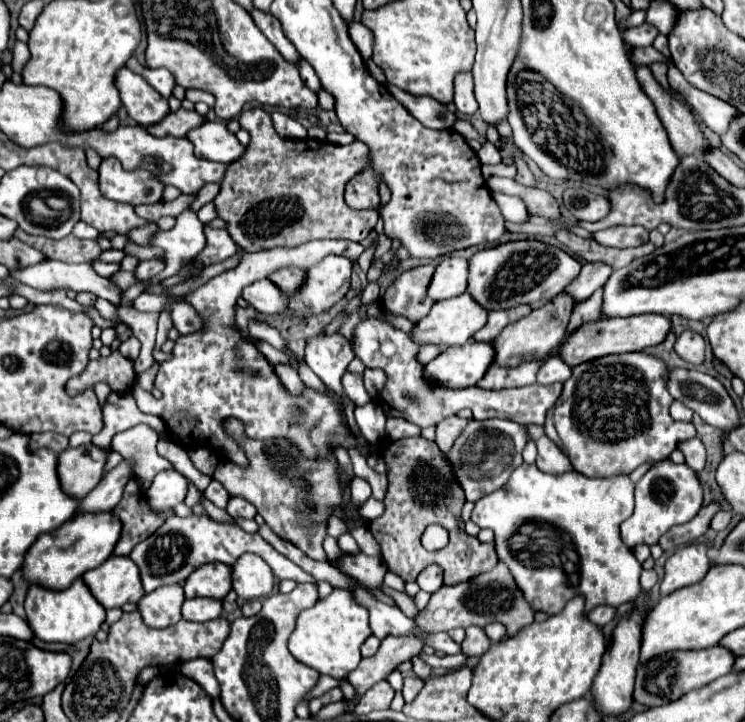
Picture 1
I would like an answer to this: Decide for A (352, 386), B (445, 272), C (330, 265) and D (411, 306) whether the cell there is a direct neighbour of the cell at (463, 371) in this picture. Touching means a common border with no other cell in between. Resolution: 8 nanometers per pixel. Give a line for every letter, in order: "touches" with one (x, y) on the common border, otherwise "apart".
A: apart
B: apart
C: apart
D: apart

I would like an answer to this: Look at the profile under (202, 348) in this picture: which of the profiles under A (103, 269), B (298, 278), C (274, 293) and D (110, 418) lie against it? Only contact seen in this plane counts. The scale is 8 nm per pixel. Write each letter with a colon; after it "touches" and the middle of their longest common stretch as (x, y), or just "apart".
A: apart
B: touches (287, 266)
C: touches (251, 284)
D: touches (145, 412)

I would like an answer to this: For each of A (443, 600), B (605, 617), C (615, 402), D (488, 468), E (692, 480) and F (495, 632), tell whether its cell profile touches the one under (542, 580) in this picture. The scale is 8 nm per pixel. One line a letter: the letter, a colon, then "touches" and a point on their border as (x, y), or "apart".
A: touches (517, 584)
B: touches (602, 604)
C: touches (598, 477)
D: touches (502, 486)
E: touches (628, 518)
F: apart

